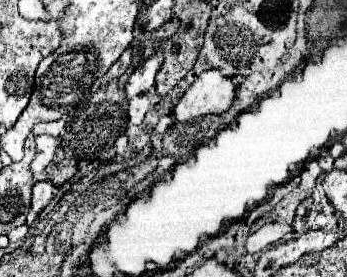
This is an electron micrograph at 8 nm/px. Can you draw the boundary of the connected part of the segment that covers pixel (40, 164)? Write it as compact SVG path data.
M38 135L36 137L36 155L34 155L34 161L30 165L30 171L34 175L42 173L46 169L46 165L52 161L58 147L60 147L58 139L54 139L50 135Z

